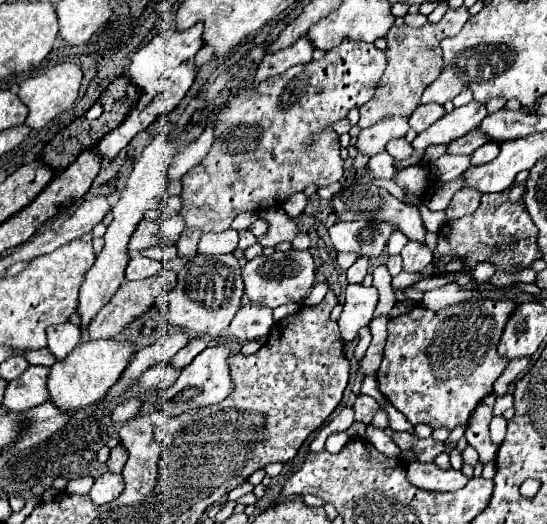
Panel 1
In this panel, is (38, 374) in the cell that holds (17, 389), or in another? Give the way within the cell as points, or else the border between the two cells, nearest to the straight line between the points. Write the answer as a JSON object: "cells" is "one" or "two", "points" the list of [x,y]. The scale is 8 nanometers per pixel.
{"cells":"one","points":[[34,388]]}

